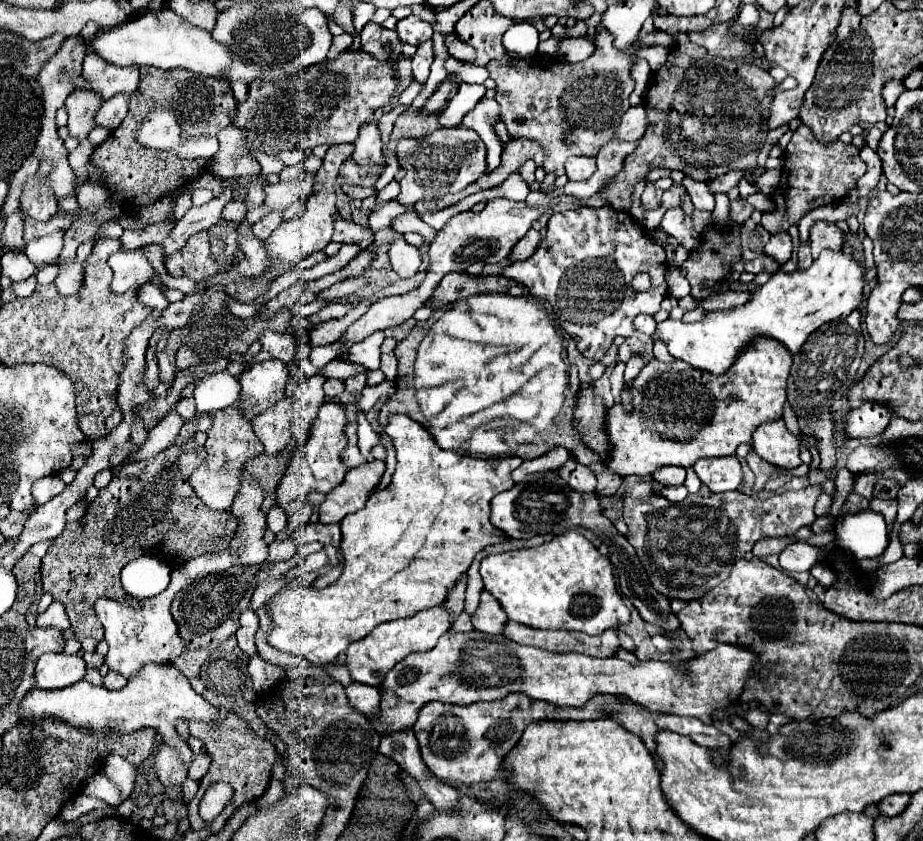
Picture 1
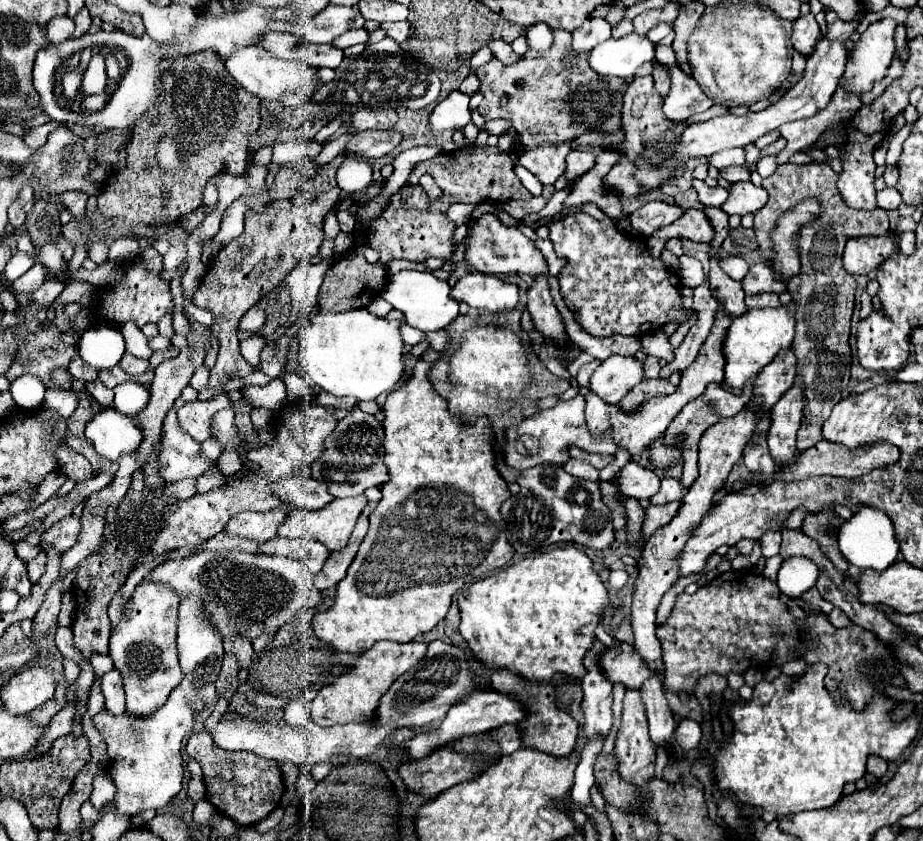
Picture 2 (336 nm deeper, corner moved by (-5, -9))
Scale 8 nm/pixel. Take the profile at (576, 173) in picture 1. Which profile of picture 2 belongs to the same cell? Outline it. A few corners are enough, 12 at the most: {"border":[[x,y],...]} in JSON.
{"border":[[571,150],[567,155],[567,179],[577,179],[595,165],[590,151]]}

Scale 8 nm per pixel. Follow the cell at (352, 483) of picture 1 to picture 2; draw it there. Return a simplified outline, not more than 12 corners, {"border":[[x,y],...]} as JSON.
{"border":[[365,495],[317,511],[293,509],[279,537],[341,551],[367,505]]}

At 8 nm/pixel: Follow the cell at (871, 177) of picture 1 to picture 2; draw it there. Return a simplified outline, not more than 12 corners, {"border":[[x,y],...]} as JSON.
{"border":[[897,189],[877,191],[877,207],[897,209],[901,195]]}

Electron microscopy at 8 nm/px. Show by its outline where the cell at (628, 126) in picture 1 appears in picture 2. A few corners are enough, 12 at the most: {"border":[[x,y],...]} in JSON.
{"border":[[663,65],[653,69],[655,89],[667,95],[671,79]]}

